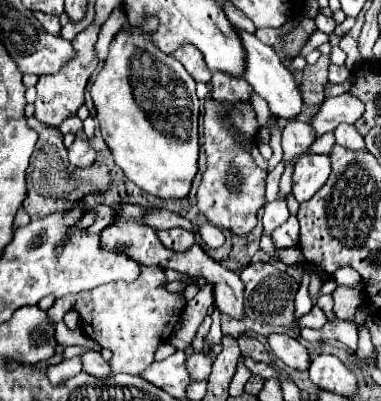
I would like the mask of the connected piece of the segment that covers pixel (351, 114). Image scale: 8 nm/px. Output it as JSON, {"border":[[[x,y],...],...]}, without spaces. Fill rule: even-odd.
{"border":[[[339,95],[339,97],[327,97],[321,105],[319,113],[309,123],[317,137],[321,137],[327,131],[333,131],[339,123],[353,125],[365,111],[365,105],[353,97],[353,95]]]}

